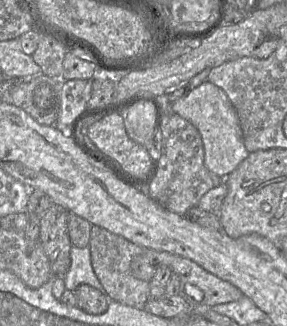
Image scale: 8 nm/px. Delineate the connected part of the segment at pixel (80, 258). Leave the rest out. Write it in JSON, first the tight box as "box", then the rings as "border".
{"box":[63,245,113,305],"border":[[[89,245],[84,248],[72,246],[70,259],[70,267],[63,279],[65,288],[75,291],[81,284],[90,285],[106,296],[109,305],[113,299],[106,293],[93,271]]]}

